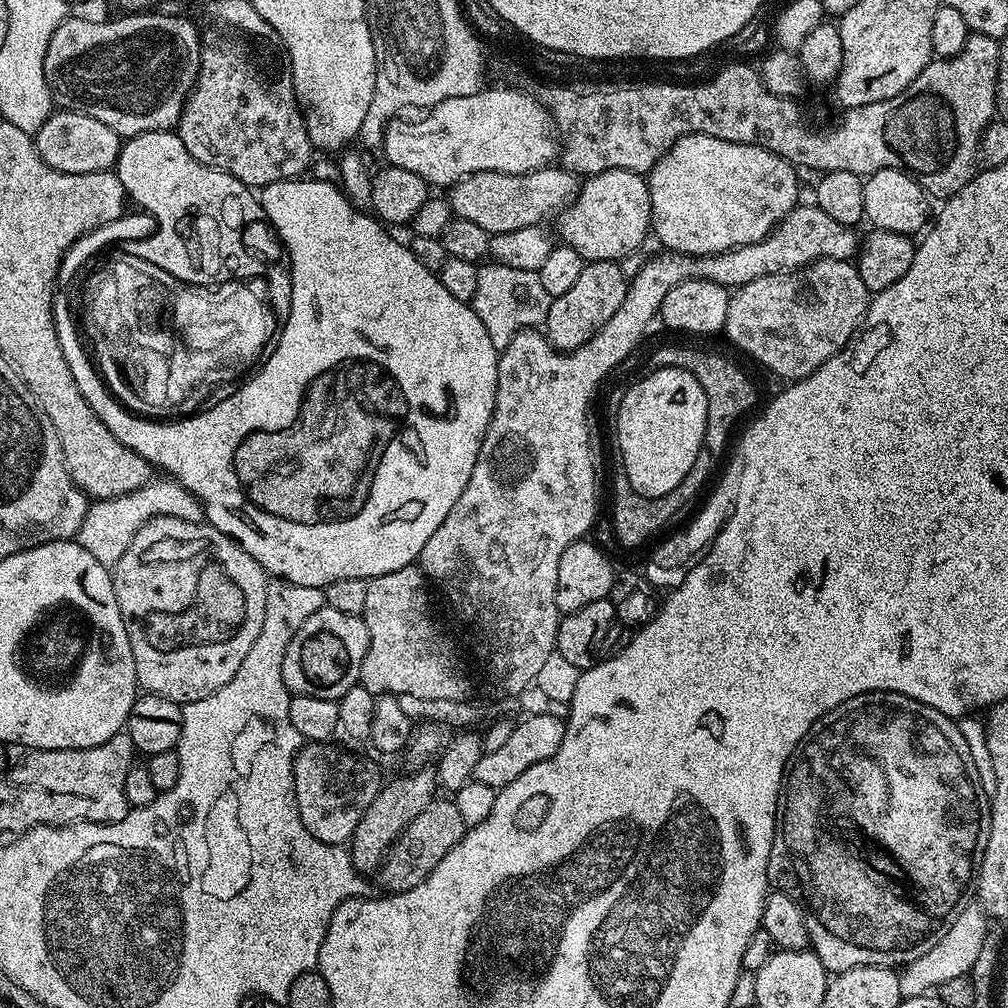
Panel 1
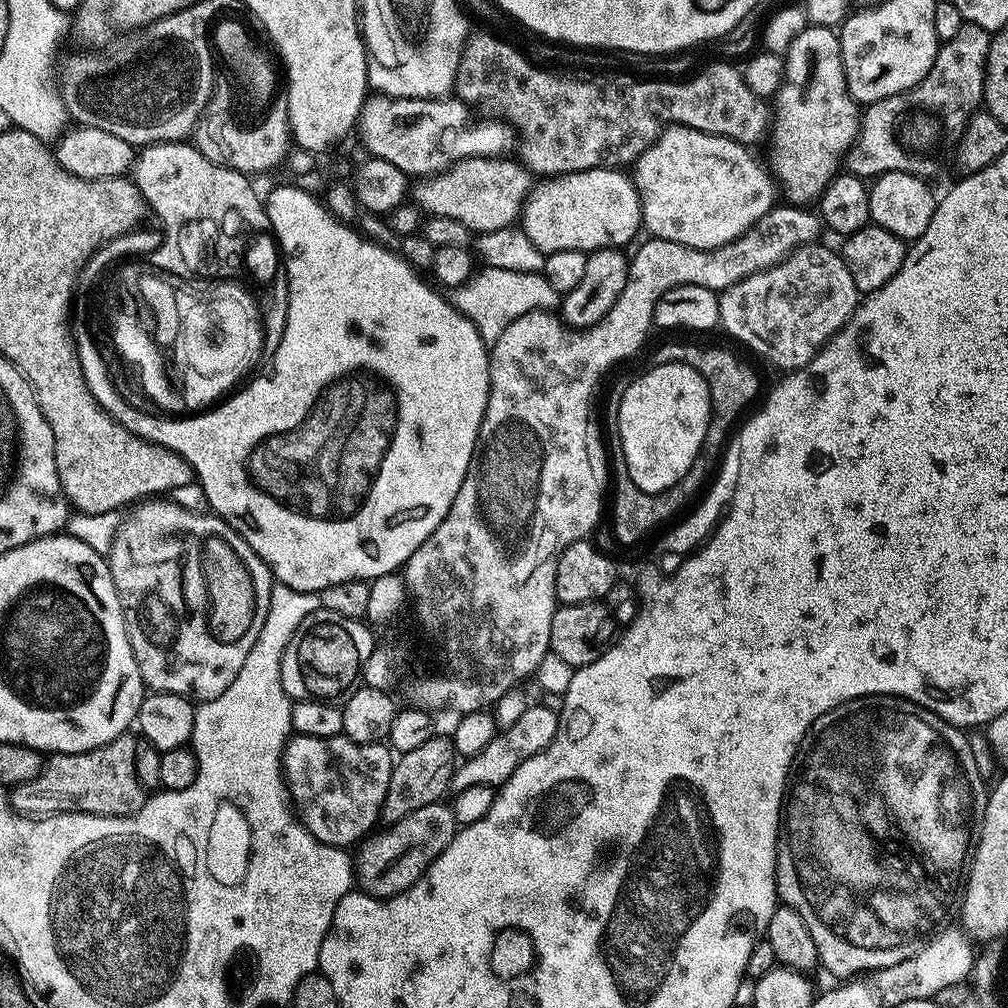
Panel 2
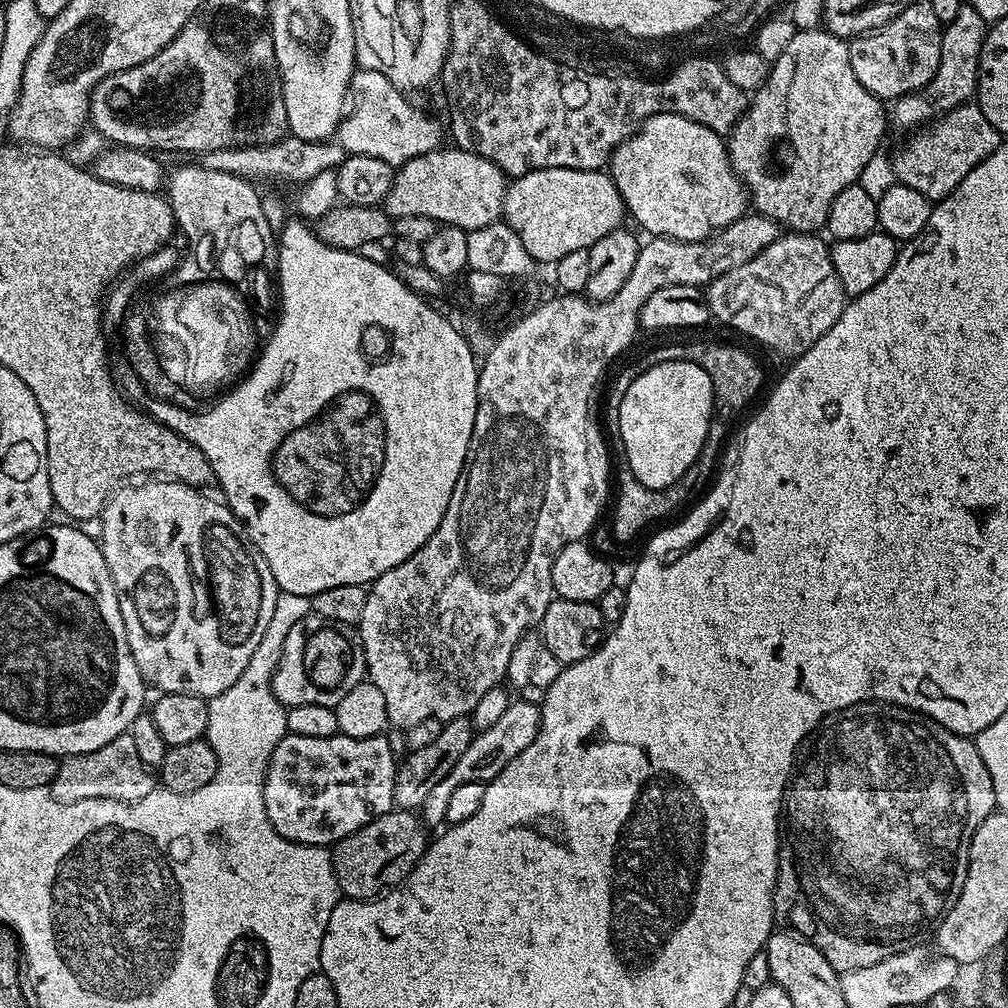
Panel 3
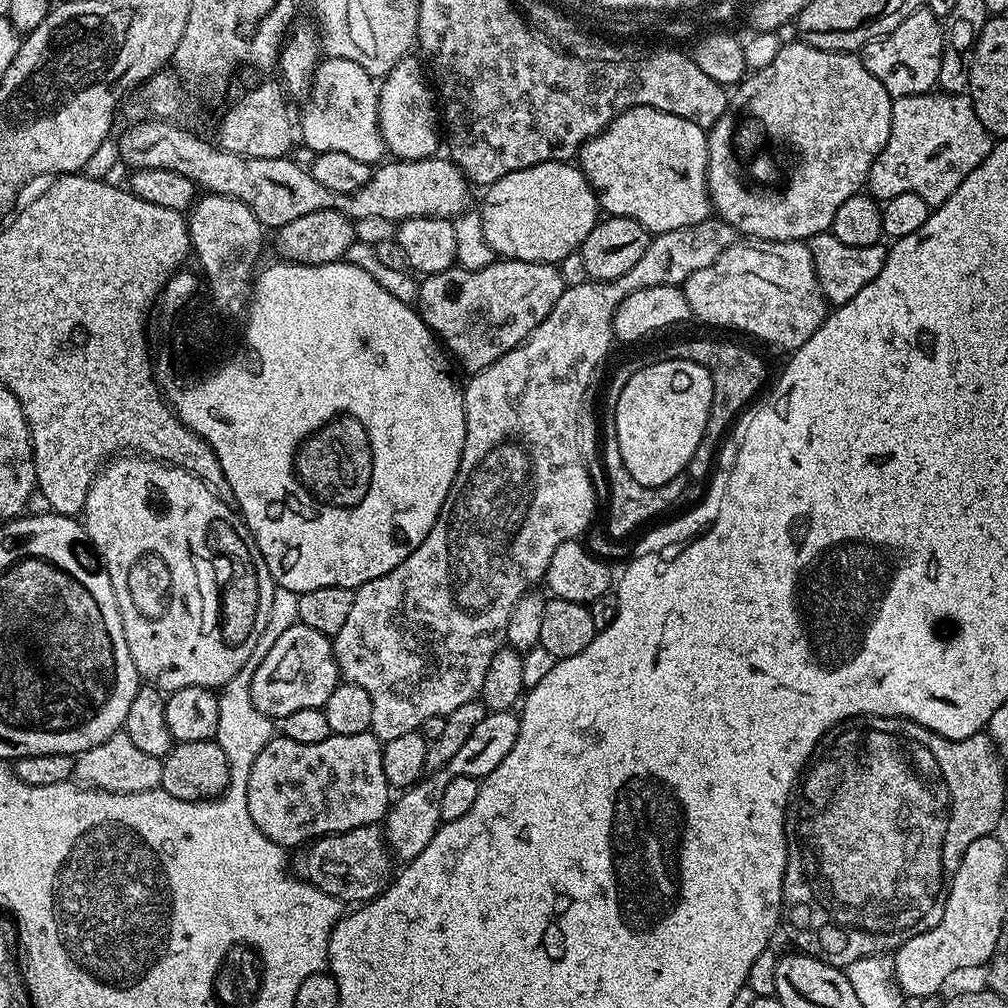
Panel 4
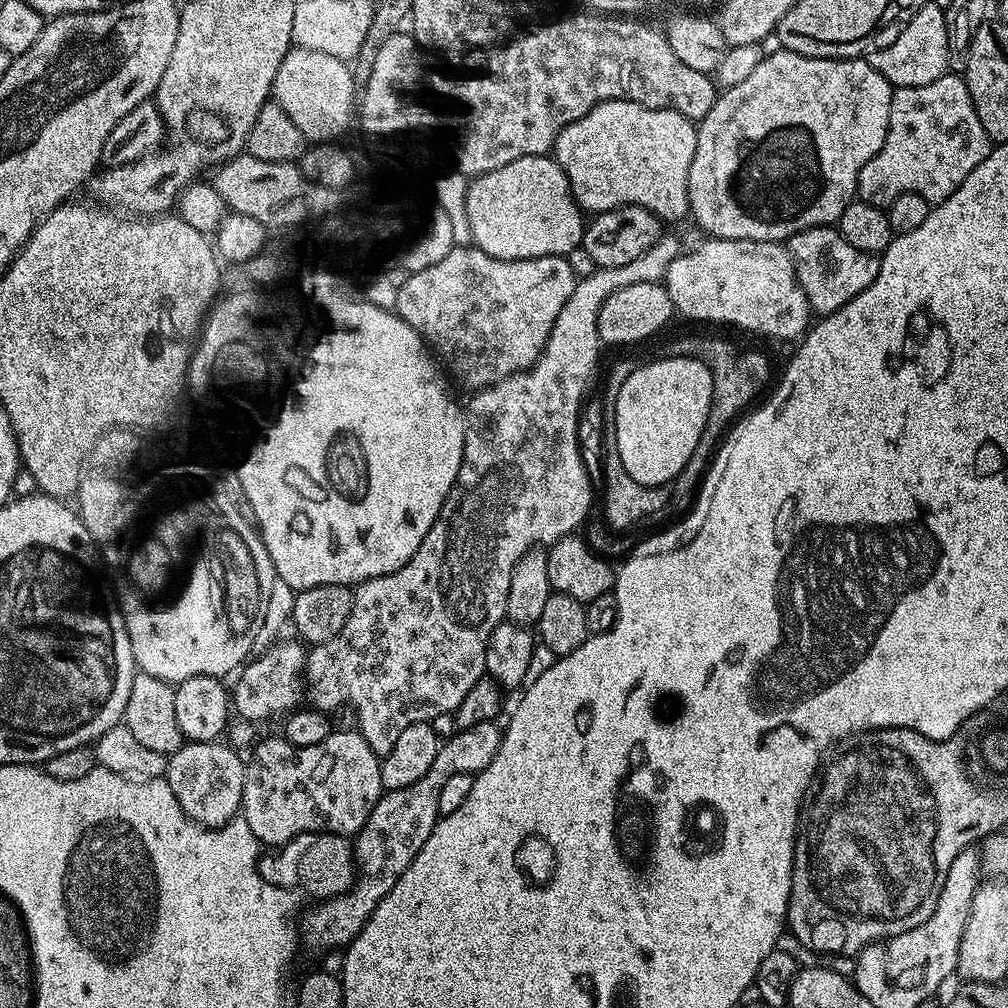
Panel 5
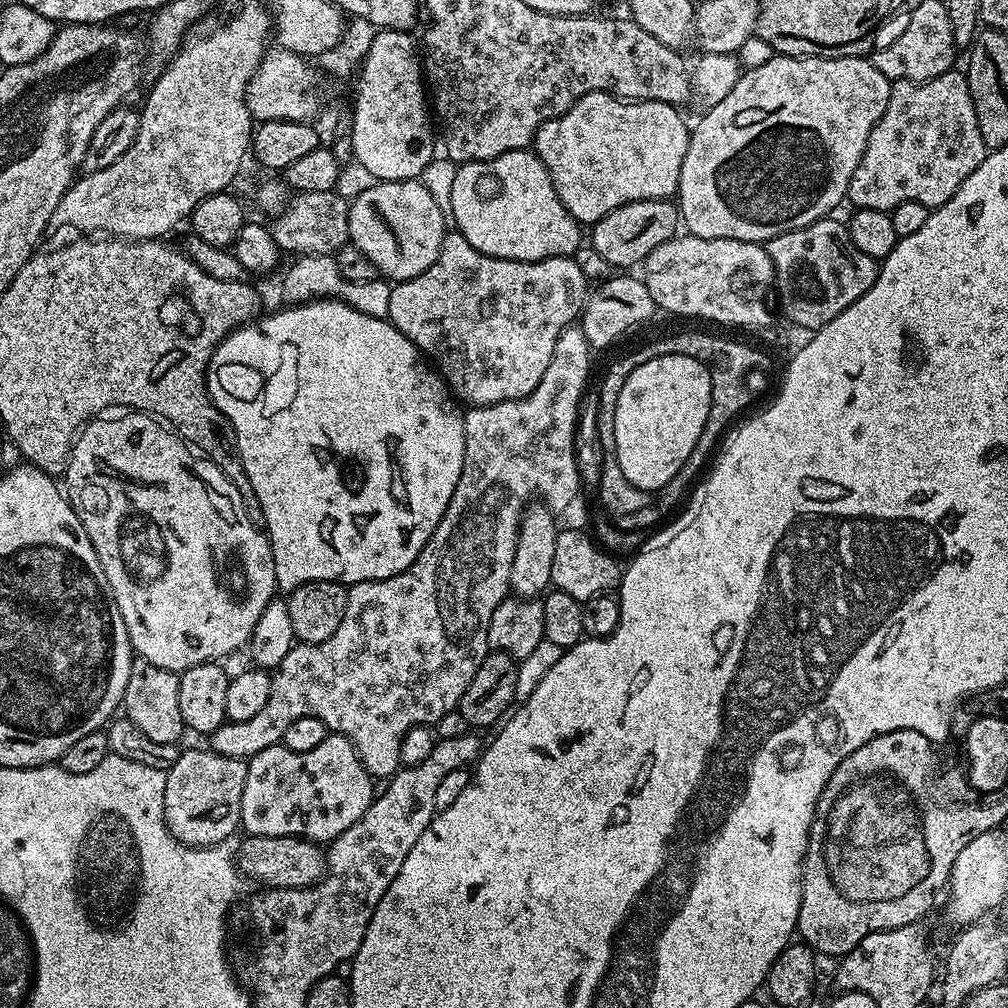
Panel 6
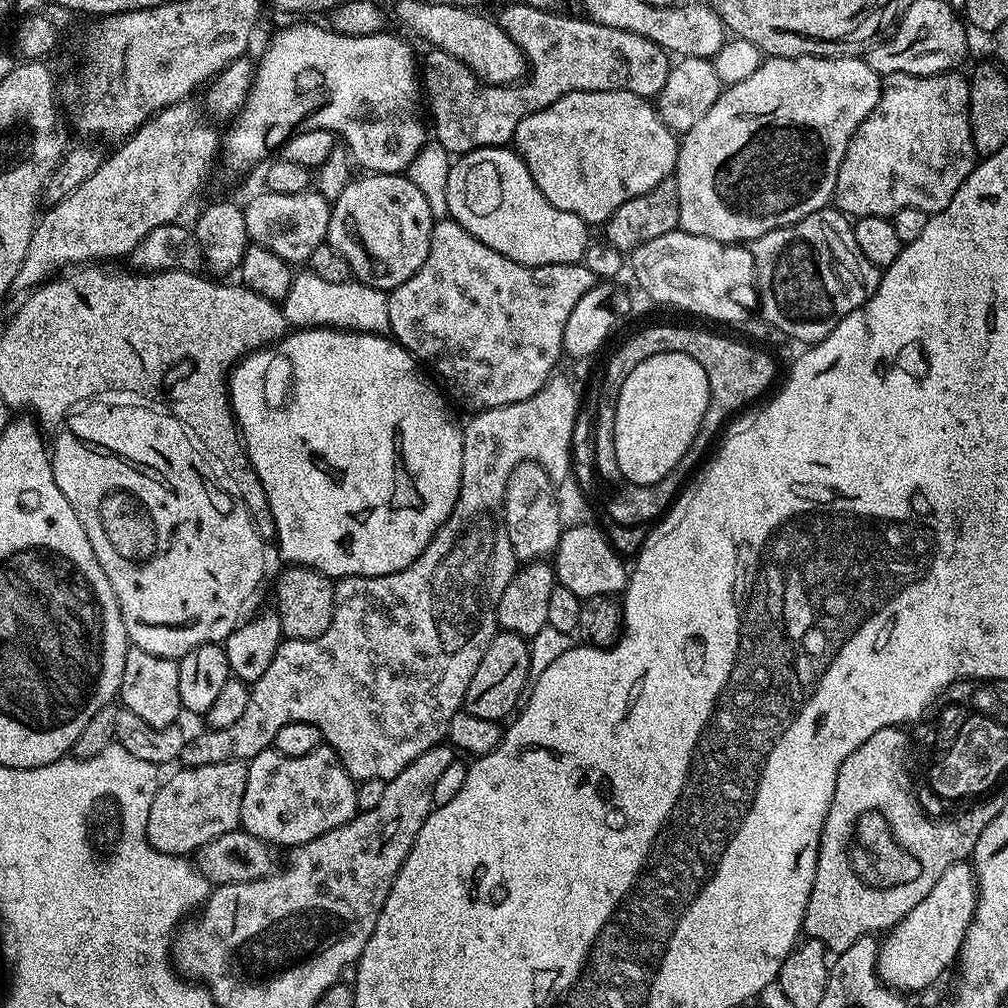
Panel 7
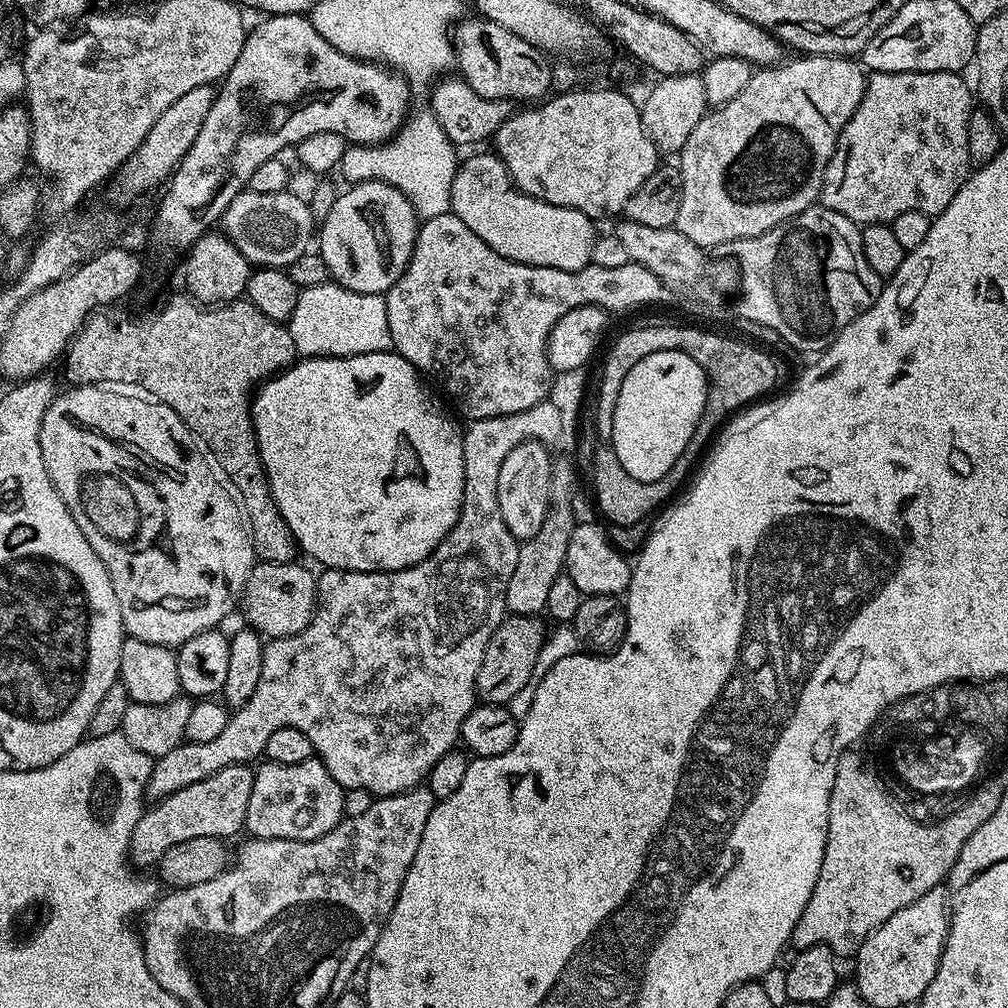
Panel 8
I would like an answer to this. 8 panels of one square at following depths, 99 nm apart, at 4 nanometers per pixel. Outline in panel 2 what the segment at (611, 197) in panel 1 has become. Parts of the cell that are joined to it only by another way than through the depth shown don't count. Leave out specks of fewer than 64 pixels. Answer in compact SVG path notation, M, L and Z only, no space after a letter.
M595 168L541 179L529 192L522 209L526 238L545 254L558 250L590 253L599 248L623 249L642 228L640 195L624 174L614 168Z

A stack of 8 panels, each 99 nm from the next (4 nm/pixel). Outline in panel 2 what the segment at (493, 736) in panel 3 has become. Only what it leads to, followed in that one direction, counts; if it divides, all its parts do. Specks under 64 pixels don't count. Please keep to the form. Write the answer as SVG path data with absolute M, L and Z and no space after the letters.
M529 703L528 709L518 717L518 722L514 722L509 728L500 728L495 738L486 742L486 746L482 746L482 750L478 750L478 754L467 757L457 767L448 784L448 792L455 794L468 789L469 786L505 784L510 778L510 774L514 774L514 770L518 770L518 766L522 766L522 762L526 762L526 758L530 758L546 746L550 746L550 742L554 740L554 734L559 729L560 718L555 707L547 708L544 704Z

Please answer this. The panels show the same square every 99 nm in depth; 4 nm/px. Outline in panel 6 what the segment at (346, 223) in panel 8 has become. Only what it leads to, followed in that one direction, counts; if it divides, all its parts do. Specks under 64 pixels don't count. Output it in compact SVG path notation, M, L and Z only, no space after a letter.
M419 179L415 180L382 180L379 182L369 183L369 188L364 188L356 197L351 197L348 206L348 238L350 243L357 247L377 267L379 275L387 278L392 282L399 282L401 280L409 280L418 274L422 274L422 270L429 268L434 262L434 258L438 258L438 250L442 246L444 237L446 235L446 227L444 228L444 220L446 224L446 214L438 206L435 196L430 194L430 190L426 190L426 186L421 184Z

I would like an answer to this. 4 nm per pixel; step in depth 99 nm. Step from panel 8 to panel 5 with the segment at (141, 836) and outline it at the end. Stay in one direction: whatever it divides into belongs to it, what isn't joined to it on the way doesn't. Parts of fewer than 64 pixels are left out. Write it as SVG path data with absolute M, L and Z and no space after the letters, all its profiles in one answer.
M197 740L185 742L168 757L166 779L170 790L174 790L174 798L178 798L178 806L204 828L222 828L237 819L240 812L246 760L235 751L239 752L224 742Z

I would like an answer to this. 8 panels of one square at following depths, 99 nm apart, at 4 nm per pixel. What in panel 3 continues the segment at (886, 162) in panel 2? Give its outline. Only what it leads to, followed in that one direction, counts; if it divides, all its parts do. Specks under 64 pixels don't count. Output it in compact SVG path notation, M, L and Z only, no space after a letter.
M961 6L958 10L958 18L943 25L940 37L940 65L932 81L921 91L901 96L891 105L890 124L893 129L919 129L937 119L948 109L971 101L975 97L976 76L980 73L980 51L988 29L989 25L982 18L982 14L978 14L978 10Z

